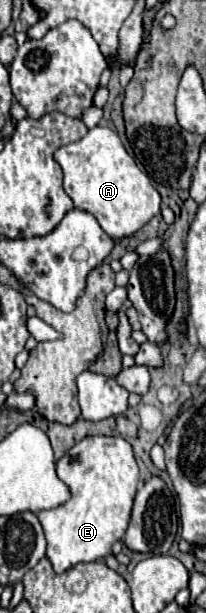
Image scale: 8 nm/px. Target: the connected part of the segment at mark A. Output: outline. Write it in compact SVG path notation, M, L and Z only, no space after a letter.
M94 126L82 140L60 146L54 152L54 160L64 170L64 190L74 206L94 214L110 238L132 236L160 212L158 190L136 166L112 128Z

